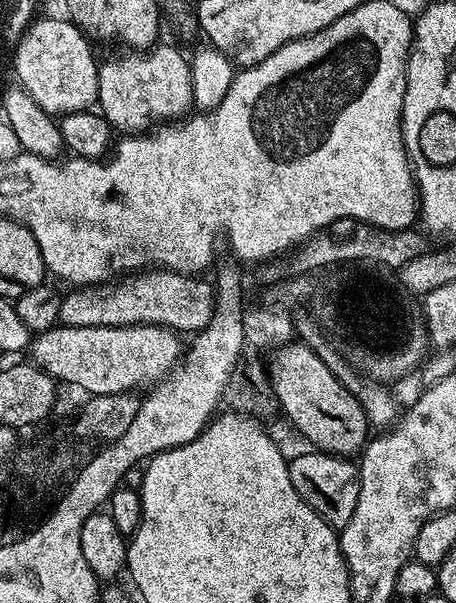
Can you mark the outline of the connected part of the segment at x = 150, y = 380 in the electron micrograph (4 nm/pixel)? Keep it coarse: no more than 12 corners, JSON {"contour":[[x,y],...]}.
{"contour":[[166,326],[67,327],[34,365],[84,395],[154,387],[181,346]]}

